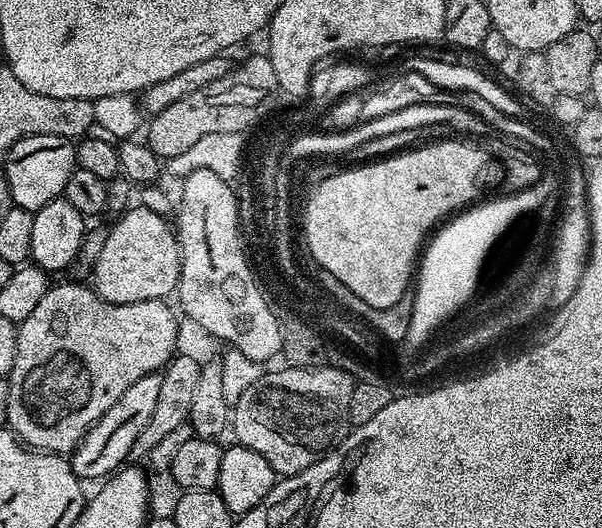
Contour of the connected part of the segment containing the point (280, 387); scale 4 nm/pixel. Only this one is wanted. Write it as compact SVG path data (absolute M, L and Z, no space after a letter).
M284 366L283 371L268 370L233 405L230 426L235 427L234 442L240 447L253 449L253 453L261 453L269 465L273 465L276 476L296 475L309 465L321 461L331 454L334 447L339 446L347 438L353 424L349 417L349 397L353 397L356 380L350 370L343 371L335 367L295 368Z

